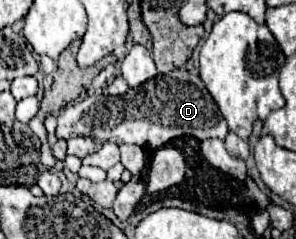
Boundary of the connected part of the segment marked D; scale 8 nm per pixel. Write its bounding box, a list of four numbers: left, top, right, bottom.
[56,70,228,148]

